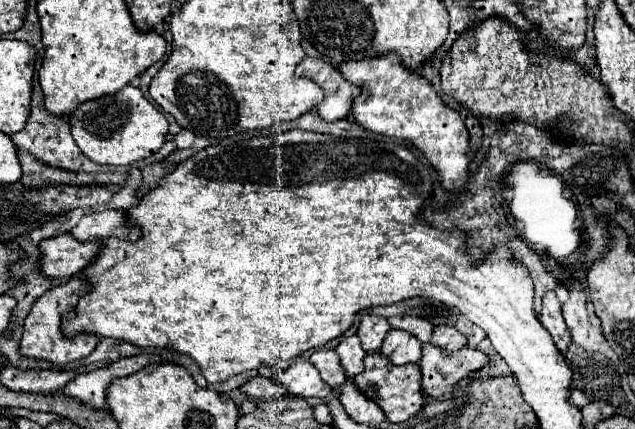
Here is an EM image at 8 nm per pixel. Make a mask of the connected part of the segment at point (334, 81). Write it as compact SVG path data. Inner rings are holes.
M304 57L296 67L296 75L308 77L316 85L320 85L326 99L322 105L316 107L316 111L324 121L330 121L330 123L344 119L352 109L354 97L360 95L358 85L352 85L350 81L346 81L332 63L326 63L322 59Z

